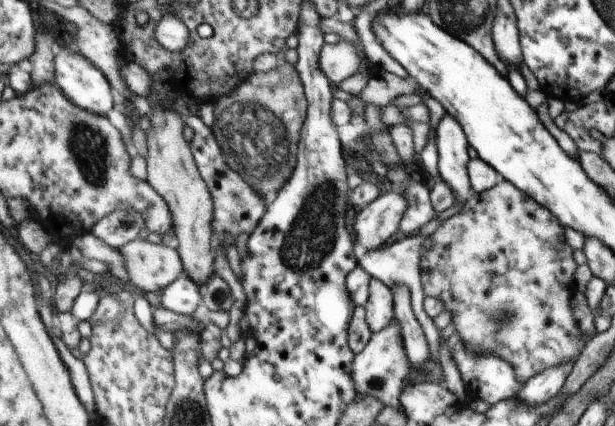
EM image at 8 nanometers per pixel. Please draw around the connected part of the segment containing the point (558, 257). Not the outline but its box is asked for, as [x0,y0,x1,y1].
[418,180,589,383]

